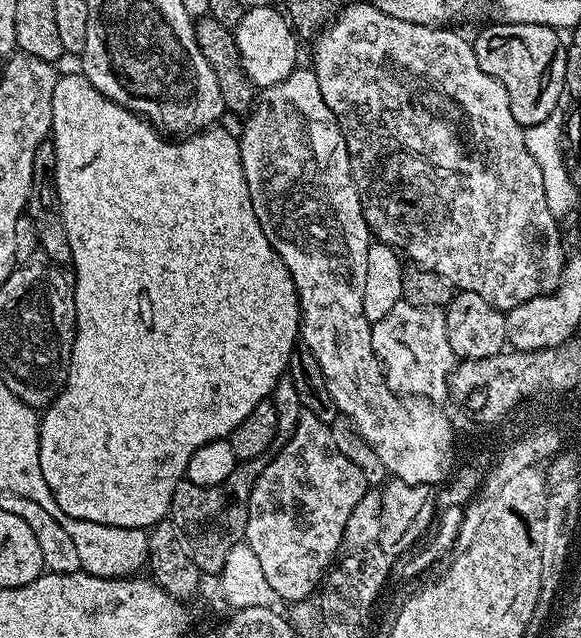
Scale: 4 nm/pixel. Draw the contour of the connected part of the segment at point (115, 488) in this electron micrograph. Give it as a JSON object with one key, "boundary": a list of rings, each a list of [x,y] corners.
{"boundary":[[[82,73],[60,74],[53,89],[50,138],[57,153],[57,210],[65,225],[65,237],[69,237],[70,266],[75,267],[75,340],[67,381],[39,420],[39,456],[41,473],[49,489],[53,489],[57,505],[61,505],[69,517],[93,521],[97,525],[144,529],[150,529],[168,518],[173,493],[177,485],[184,482],[189,457],[205,445],[230,437],[233,429],[237,429],[237,425],[253,413],[256,405],[272,398],[277,381],[288,370],[291,354],[301,335],[299,311],[279,311],[279,279],[271,279],[271,254],[275,250],[273,245],[269,245],[269,237],[255,239],[257,213],[253,213],[253,201],[249,197],[249,185],[241,165],[239,140],[221,128],[216,125],[172,141],[160,134],[143,116],[102,95]]]}

